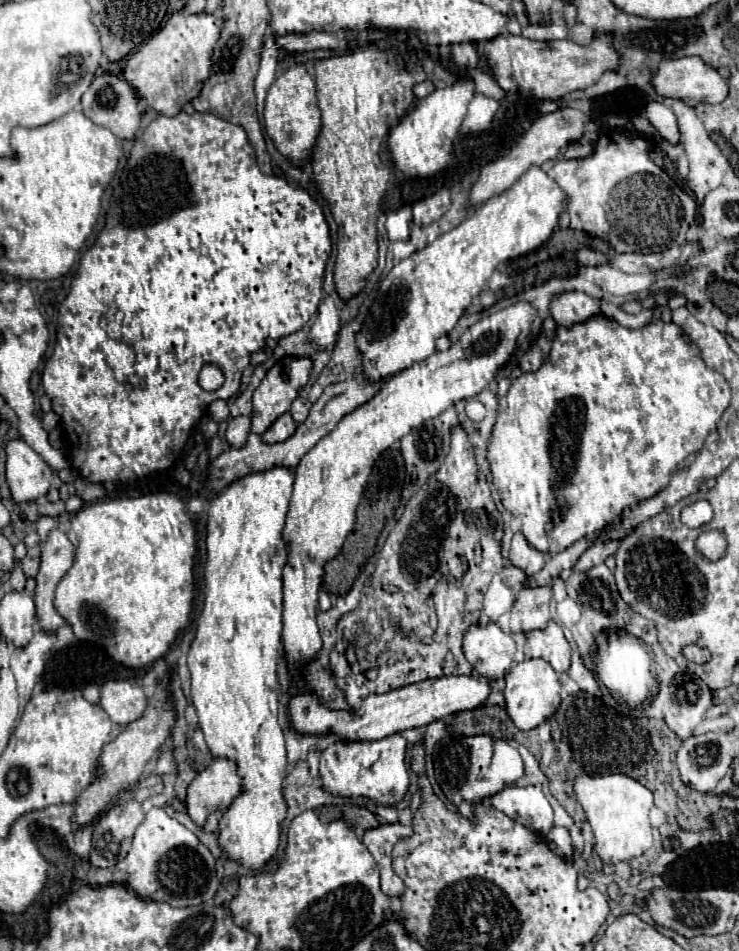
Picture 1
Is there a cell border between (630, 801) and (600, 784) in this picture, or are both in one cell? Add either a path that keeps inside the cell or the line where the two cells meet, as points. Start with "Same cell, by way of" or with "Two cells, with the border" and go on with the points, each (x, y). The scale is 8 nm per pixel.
Same cell, by way of (612, 799)

